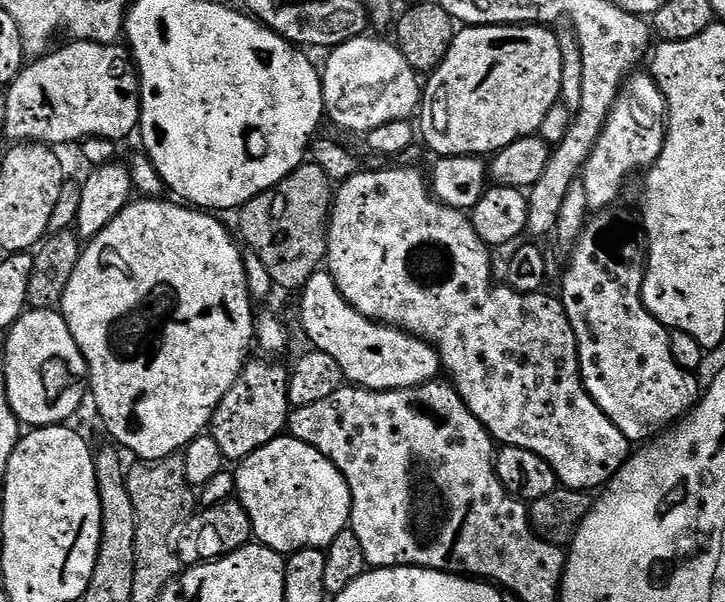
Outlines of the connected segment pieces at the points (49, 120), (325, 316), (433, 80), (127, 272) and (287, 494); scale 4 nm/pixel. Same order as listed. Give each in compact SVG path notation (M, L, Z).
M79 38L71 41L73 44L64 44L60 49L49 51L47 54L33 59L25 66L8 85L8 93L3 97L6 102L6 118L2 121L2 128L12 142L31 142L34 144L46 144L57 146L56 144L72 144L83 142L89 138L99 138L102 140L112 140L122 142L128 135L135 133L140 126L140 74L136 70L136 65L130 55L129 49L123 43L113 42L111 44L99 44L93 40L82 40Z
M327 270L316 272L306 282L306 286L299 293L300 296L300 324L308 335L308 340L317 352L330 354L338 366L342 366L342 374L349 385L358 388L369 388L375 392L386 390L400 390L428 384L431 380L441 375L442 365L436 348L420 336L414 336L411 332L404 332L400 328L394 328L390 324L381 324L378 320L366 318L358 310L346 302L334 282L334 278Z
M490 24L487 26L464 26L457 31L452 39L450 50L446 54L440 67L427 77L422 88L422 103L418 109L418 136L432 152L437 152L437 157L445 156L476 156L487 157L489 154L501 152L506 146L514 141L521 140L523 136L539 133L542 122L550 110L561 99L560 87L564 84L564 52L560 49L560 40L555 36L553 29L548 26L537 26L535 24Z
M136 198L128 203L116 217L83 245L74 274L66 285L64 297L58 305L69 324L75 342L81 348L88 363L91 399L96 399L96 408L108 427L108 432L117 440L121 449L129 448L133 457L141 461L164 460L176 453L183 453L194 438L205 435L212 420L212 412L234 386L245 365L250 360L248 351L254 348L256 320L252 307L254 301L248 292L247 272L244 269L244 253L237 237L230 233L229 225L219 215L208 210L189 206L184 202L173 202L168 198Z
M281 434L268 445L254 450L248 457L239 461L235 469L235 495L246 510L252 523L253 537L267 548L281 554L291 554L303 548L327 549L340 532L349 527L351 518L352 495L346 478L314 446L296 439L291 434Z

